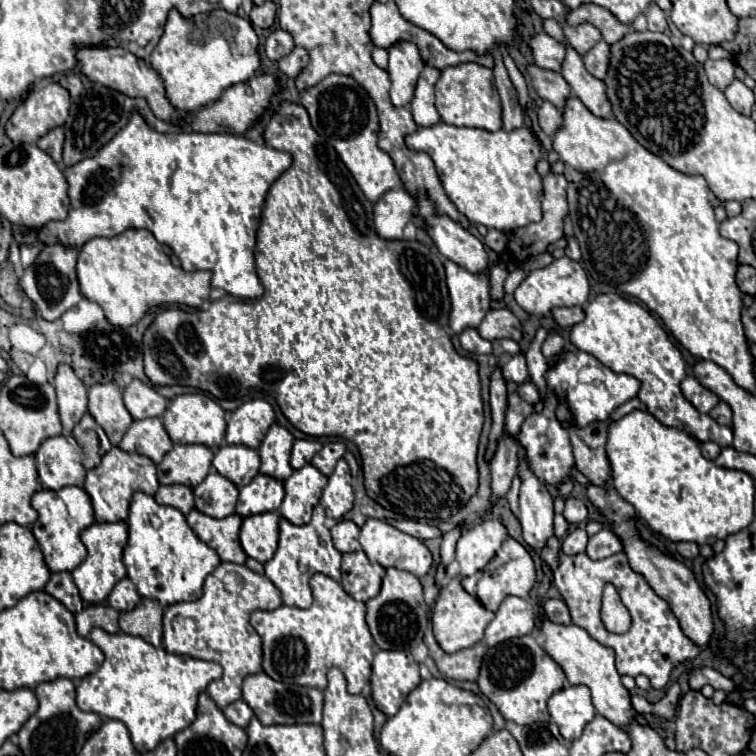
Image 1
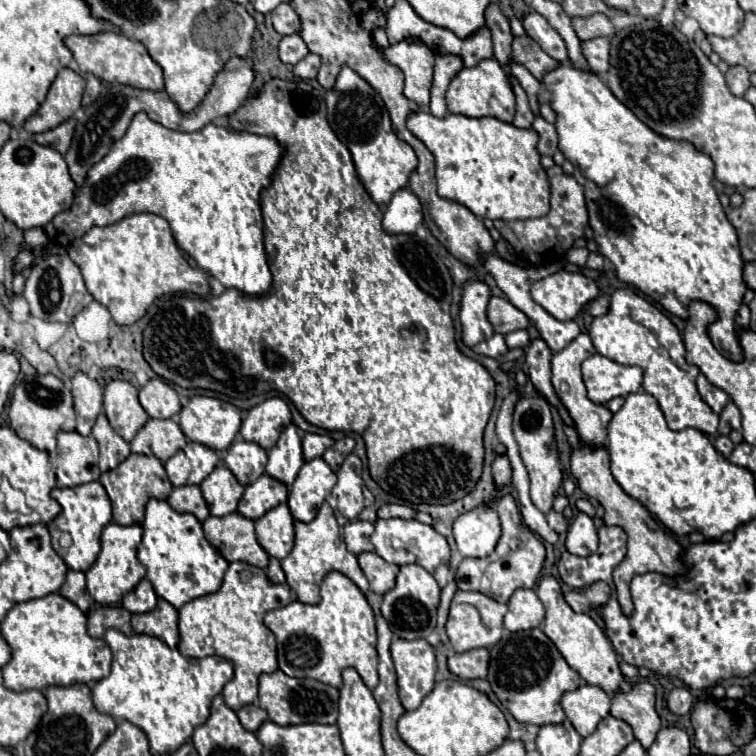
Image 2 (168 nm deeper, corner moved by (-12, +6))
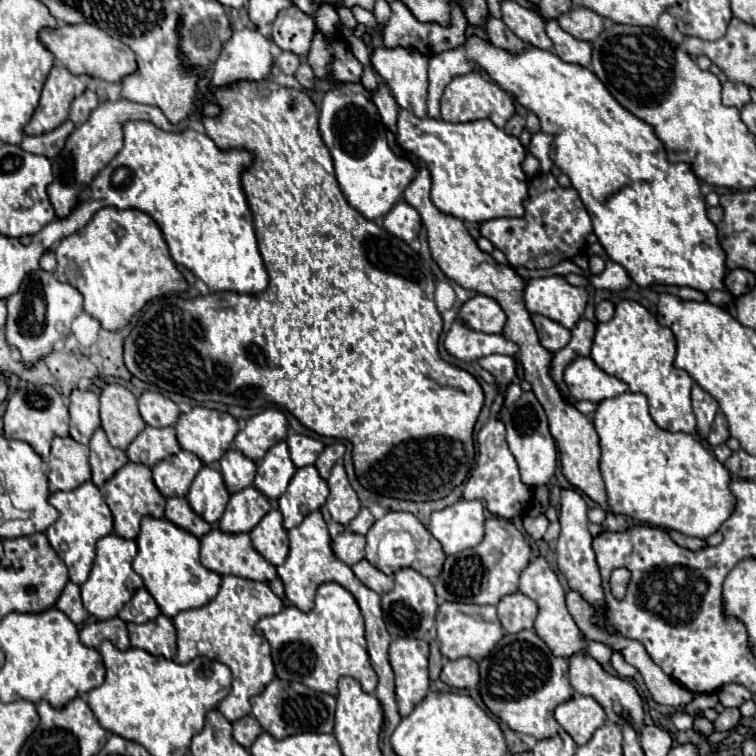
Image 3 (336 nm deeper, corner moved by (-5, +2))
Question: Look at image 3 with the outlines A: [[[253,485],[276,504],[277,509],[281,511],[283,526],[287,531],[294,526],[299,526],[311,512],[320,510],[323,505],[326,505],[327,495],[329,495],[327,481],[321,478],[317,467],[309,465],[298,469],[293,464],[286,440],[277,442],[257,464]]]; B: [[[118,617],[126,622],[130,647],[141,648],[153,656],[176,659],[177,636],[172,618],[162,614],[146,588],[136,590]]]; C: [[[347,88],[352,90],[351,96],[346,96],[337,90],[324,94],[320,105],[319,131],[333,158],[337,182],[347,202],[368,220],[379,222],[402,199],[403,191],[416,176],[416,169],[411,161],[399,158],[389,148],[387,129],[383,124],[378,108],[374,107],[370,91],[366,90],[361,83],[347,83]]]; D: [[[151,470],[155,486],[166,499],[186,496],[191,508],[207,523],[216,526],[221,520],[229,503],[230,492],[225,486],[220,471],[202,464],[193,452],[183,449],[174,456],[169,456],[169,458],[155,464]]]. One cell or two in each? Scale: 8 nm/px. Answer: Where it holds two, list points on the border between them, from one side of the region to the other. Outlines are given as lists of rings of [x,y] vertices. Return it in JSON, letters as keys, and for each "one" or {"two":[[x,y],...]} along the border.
{"A":{"two":[[297,468],[286,485],[286,489],[275,502]]},"B":{"two":[[161,613],[142,623],[126,623]]},"C":"one","D":{"two":[[204,465],[194,476],[186,495]]}}

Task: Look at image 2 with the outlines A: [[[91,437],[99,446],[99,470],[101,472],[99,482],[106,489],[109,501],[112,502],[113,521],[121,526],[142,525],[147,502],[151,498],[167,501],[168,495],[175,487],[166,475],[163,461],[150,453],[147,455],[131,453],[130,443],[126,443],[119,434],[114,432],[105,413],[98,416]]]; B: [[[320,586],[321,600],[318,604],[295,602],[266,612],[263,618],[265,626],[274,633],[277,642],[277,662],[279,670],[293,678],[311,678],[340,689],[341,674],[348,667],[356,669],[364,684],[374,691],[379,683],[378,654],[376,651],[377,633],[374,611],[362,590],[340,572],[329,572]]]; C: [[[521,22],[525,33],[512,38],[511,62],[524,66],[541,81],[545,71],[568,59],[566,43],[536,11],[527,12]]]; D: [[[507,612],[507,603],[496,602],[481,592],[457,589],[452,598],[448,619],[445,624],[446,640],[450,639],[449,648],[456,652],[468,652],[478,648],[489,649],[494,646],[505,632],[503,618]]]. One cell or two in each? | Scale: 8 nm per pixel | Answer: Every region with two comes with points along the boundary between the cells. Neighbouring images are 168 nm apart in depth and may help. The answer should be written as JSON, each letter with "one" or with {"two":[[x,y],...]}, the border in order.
{"A":{"two":[[130,452],[116,467],[101,473]]},"B":"one","C":{"two":[[524,33],[541,47],[557,61]]},"D":"one"}

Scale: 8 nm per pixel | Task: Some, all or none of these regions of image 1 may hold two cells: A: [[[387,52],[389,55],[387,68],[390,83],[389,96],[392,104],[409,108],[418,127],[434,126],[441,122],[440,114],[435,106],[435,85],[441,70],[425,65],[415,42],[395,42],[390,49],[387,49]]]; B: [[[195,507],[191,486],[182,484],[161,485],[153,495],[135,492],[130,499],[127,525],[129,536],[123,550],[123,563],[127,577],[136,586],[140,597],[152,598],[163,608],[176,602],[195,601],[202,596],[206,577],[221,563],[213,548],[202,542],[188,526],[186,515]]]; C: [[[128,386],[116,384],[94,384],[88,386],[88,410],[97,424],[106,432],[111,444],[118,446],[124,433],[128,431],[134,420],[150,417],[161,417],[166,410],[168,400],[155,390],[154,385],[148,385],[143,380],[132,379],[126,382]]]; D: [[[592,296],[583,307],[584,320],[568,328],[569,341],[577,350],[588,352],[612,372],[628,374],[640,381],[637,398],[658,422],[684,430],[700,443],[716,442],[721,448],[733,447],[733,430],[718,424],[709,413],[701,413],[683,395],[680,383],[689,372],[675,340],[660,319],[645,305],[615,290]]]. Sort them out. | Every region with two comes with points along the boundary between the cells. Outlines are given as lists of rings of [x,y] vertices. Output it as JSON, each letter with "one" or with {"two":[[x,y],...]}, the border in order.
{"A":{"two":[[425,65],[419,73],[413,95],[407,107]]},"B":{"two":[[153,494],[153,497],[159,503],[172,505],[185,515]]},"C":{"two":[[122,386],[124,407],[134,419]]},"D":"one"}

